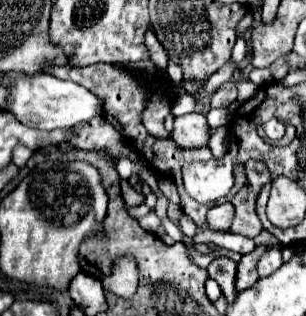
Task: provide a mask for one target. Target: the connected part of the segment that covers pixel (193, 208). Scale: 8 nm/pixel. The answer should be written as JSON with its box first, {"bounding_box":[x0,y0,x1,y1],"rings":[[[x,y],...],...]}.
{"bounding_box":[179,188,215,228],"rings":[[[185,188],[179,190],[179,196],[181,196],[181,210],[183,210],[199,228],[205,226],[207,210],[209,210],[211,206],[215,206],[215,204],[197,204],[197,202],[185,192]]]}

